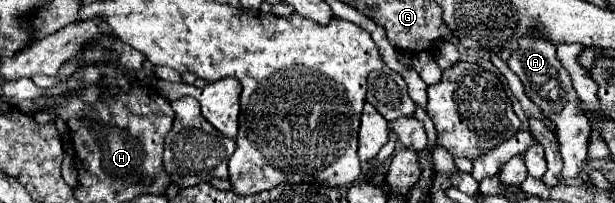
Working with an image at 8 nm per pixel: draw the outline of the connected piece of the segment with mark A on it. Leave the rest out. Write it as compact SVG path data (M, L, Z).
M532 30L528 36L522 36L518 40L518 48L512 52L508 60L510 70L520 78L524 84L526 96L542 110L546 118L550 118L556 126L556 140L560 144L560 154L564 160L564 168L560 172L562 178L576 178L586 160L588 152L588 134L590 134L590 120L584 116L580 100L572 88L572 80L568 70L560 64L556 58L556 46L548 40L542 40Z

